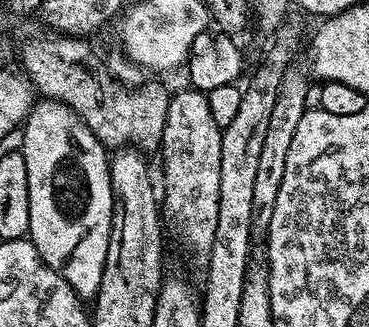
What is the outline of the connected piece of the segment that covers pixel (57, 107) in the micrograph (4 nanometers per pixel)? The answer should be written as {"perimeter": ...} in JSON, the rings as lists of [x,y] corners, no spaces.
{"perimeter":[[[41,99],[30,108],[23,122],[25,138],[19,152],[27,163],[27,199],[29,200],[28,240],[39,251],[39,255],[54,269],[83,299],[96,298],[105,271],[107,247],[113,226],[113,184],[109,174],[110,158],[106,146],[96,137],[85,122],[75,116],[72,109],[61,101]]]}

